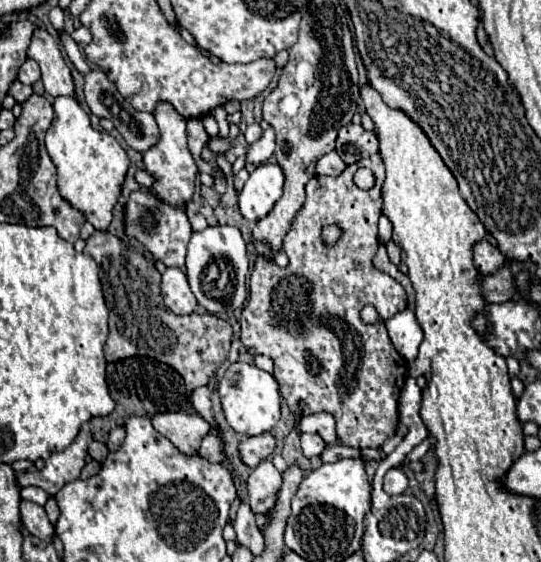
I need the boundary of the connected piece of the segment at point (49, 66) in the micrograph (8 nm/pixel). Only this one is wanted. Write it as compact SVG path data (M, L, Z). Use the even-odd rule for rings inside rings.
M37 29L33 33L27 55L39 63L43 83L45 83L45 91L49 95L53 95L53 97L59 97L59 95L75 97L75 85L73 85L71 69L63 61L63 55L57 47L57 41L45 29Z

